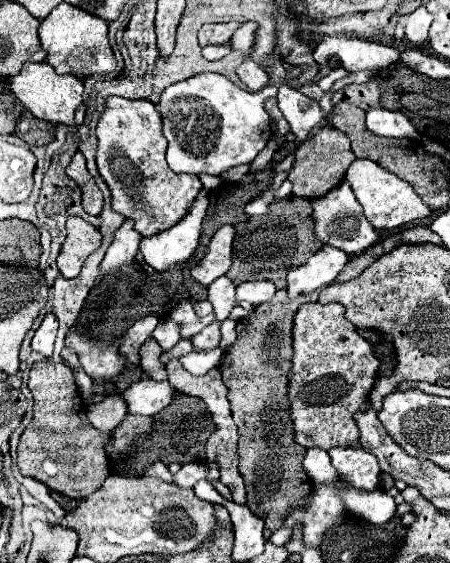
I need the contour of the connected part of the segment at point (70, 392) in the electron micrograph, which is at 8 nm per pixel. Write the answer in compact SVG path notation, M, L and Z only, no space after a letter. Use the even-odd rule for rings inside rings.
M39 361L29 373L29 389L35 399L35 413L17 449L21 475L33 477L51 491L59 491L77 501L91 495L109 475L109 459L103 451L109 435L89 423L71 369L65 363Z

